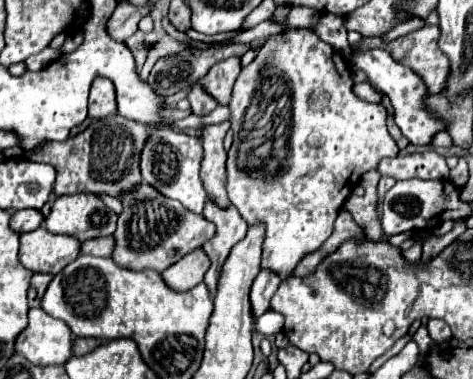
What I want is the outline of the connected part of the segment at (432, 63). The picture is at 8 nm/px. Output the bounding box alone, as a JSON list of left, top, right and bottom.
[368,25,450,93]

